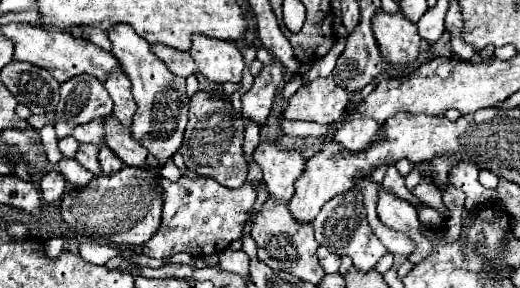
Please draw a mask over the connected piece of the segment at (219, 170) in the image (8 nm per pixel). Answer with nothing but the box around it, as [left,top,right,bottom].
[180,91,248,187]

